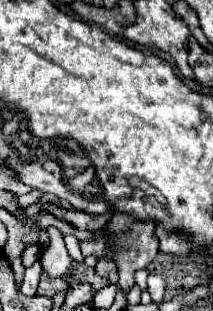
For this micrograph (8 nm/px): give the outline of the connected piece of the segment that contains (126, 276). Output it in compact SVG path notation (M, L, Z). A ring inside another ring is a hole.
M127 214L113 215L103 230L93 232L93 238L83 240L79 244L84 257L95 254L95 256L101 258L101 256L105 256L105 254L109 254L113 250L113 262L119 268L119 286L125 292L135 284L133 274L137 270L141 270L141 268L147 268L153 262L153 258L157 256L157 252L159 252L159 240L155 236L155 224L151 224L151 222L135 222ZM112 235L113 240L107 240Z

